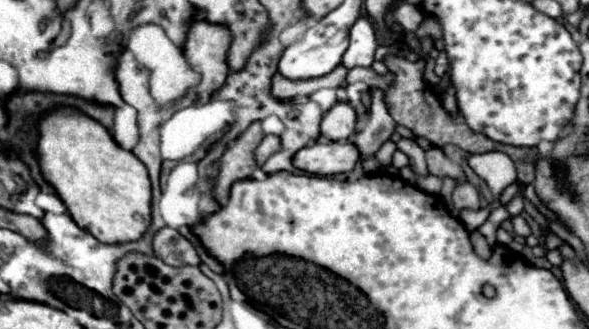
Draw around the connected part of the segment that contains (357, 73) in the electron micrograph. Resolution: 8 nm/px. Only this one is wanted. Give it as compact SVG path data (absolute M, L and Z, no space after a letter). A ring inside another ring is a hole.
M353 67L347 71L347 77L345 77L345 83L343 85L349 85L349 83L367 83L367 85L377 85L377 87L387 87L391 83L391 77L387 75L385 79L377 79L377 75L373 75L373 71L369 67Z

